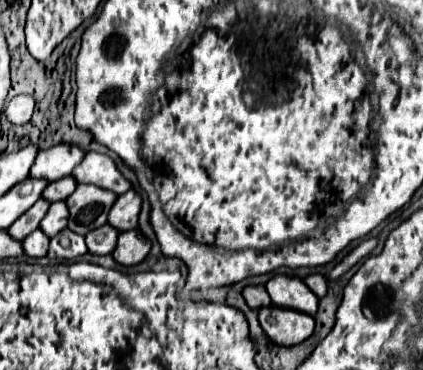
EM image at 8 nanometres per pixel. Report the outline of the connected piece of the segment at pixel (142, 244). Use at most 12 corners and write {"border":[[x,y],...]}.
{"border":[[140,230],[118,236],[114,260],[134,266],[146,258],[152,242]]}

